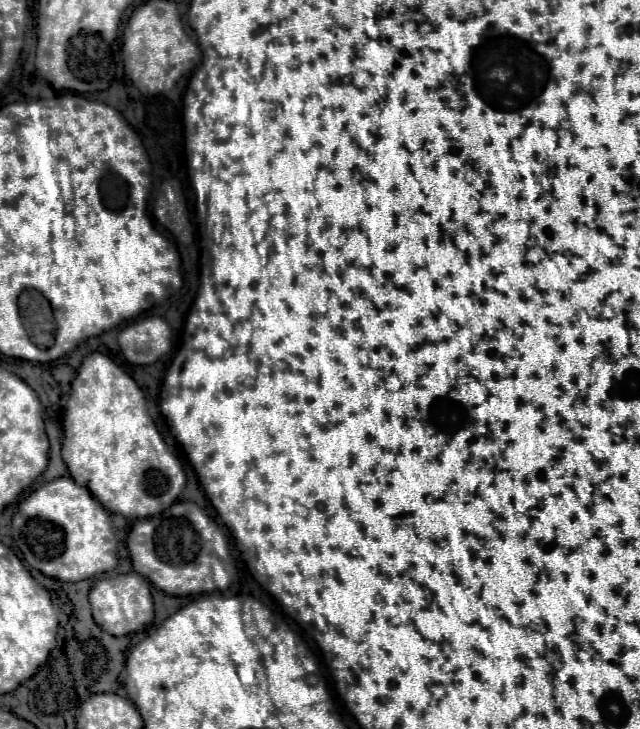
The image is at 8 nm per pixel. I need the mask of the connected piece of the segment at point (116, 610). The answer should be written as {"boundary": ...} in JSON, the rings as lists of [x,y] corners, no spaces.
{"boundary":[[[134,571],[108,579],[98,579],[90,589],[90,605],[92,605],[94,621],[114,637],[134,633],[154,619],[150,583],[146,577],[140,577]]]}

